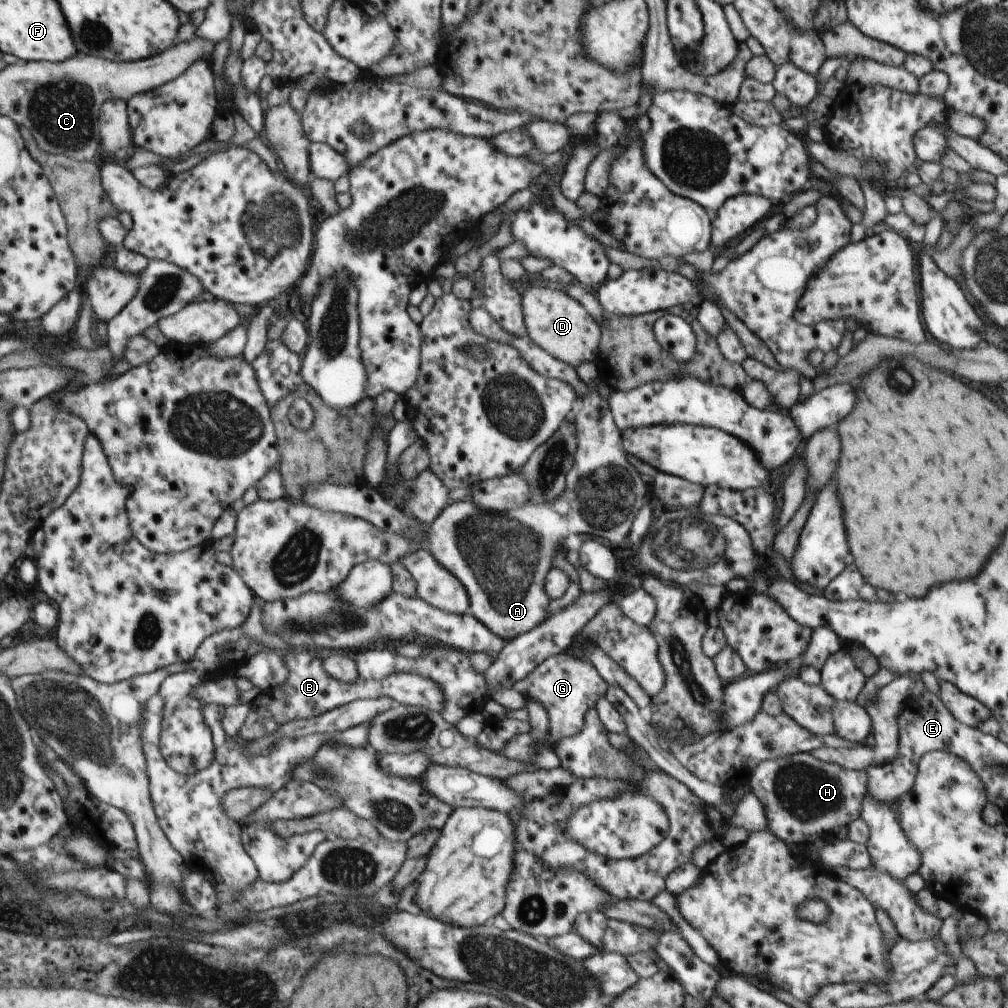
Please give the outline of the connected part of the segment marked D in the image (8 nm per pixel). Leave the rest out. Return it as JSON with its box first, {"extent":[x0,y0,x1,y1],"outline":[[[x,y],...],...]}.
{"extent":[522,286,601,366],"outline":[[[530,286],[522,295],[522,314],[527,336],[553,358],[566,362],[569,366],[580,366],[582,362],[593,362],[598,356],[601,326],[573,300],[564,290],[551,290],[542,286]]]}

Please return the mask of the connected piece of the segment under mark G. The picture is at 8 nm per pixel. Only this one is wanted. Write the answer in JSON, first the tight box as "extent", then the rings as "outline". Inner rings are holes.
{"extent":[512,651,608,744],"outline":[[[565,651],[542,662],[529,676],[516,680],[512,689],[542,704],[548,712],[549,739],[556,744],[565,737],[580,733],[584,728],[584,714],[587,714],[590,708],[596,707],[596,698],[602,698],[606,694],[606,686],[608,683],[603,681],[594,666],[580,658],[574,658],[572,654],[568,655]]]}

